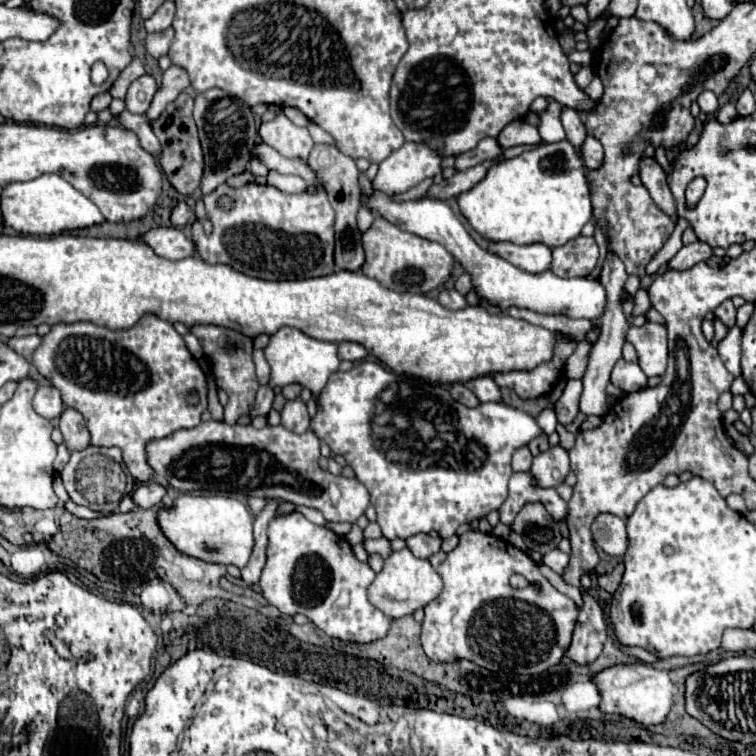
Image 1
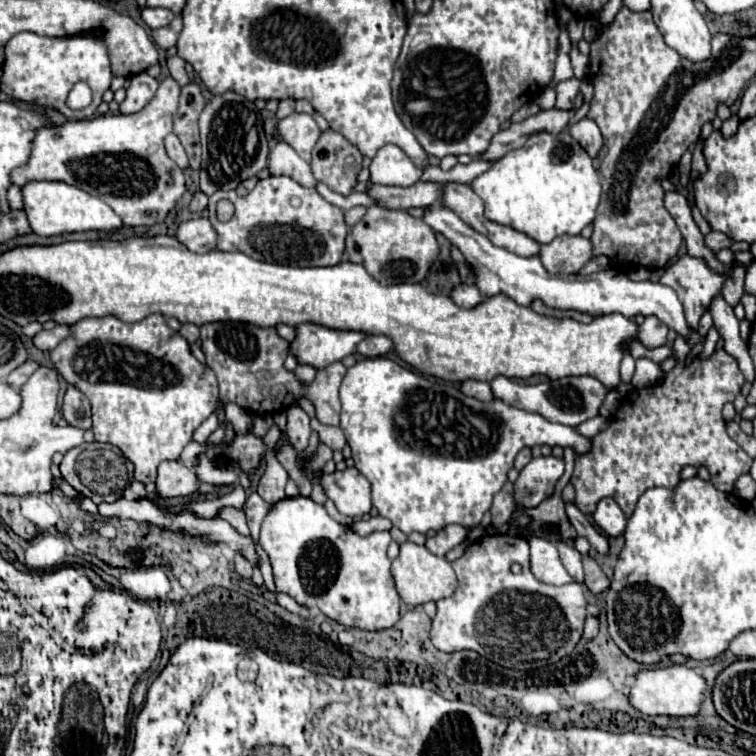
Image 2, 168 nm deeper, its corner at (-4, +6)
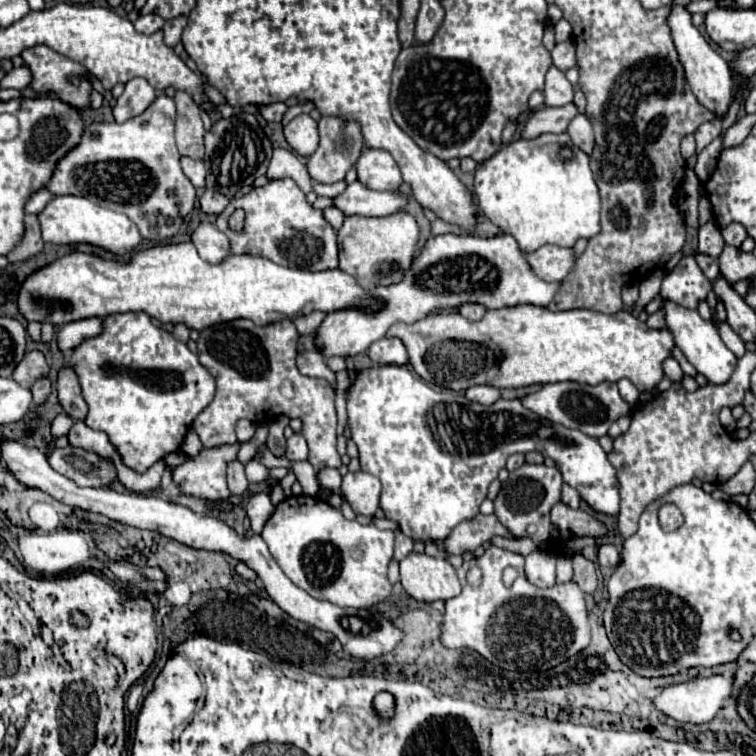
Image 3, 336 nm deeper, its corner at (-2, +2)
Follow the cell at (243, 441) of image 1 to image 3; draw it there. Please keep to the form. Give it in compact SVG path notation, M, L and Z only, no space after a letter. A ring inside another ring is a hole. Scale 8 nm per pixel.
M348 472L342 478L340 496L352 506L356 514L374 516L380 500L380 480L368 472Z

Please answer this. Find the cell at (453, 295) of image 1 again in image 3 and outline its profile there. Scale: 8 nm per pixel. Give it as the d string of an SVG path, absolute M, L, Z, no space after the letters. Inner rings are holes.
M462 304L462 306L458 308L458 312L460 312L464 318L468 318L468 320L480 320L480 318L484 316L486 308L484 308L484 306L478 306L478 304Z

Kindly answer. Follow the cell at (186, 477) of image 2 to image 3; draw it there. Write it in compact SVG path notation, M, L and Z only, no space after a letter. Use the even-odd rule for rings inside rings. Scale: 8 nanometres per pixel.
M240 442L210 450L204 448L202 454L174 468L172 472L174 484L180 488L182 494L190 494L196 498L210 498L210 500L228 498L230 492L226 488L226 464L236 458L238 448Z

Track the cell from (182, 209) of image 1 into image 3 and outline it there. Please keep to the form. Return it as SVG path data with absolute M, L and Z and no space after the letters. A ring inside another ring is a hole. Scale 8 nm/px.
M206 190L200 196L200 208L206 214L220 214L226 204L228 204L228 198L222 196L222 194L218 194L218 192L212 192L212 190Z

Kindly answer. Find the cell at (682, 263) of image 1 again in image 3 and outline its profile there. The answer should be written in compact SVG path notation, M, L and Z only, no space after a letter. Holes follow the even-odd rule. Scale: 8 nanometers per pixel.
M730 224L722 230L722 238L728 246L734 246L734 248L740 248L740 244L744 242L746 238L746 230L742 224Z

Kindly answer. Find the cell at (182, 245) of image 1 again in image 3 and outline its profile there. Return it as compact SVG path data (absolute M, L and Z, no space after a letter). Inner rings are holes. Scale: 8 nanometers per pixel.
M200 222L200 226L190 236L190 240L196 246L198 254L210 264L220 262L222 258L226 258L230 254L228 238L210 222Z

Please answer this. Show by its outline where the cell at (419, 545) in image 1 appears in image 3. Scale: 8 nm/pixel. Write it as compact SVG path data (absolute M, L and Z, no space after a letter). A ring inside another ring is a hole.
M478 514L474 520L458 524L452 530L452 534L440 542L440 546L442 546L442 550L446 550L448 556L464 554L466 550L474 552L478 546L490 542L490 538L496 534L510 536L510 532L498 522L498 518L494 514L490 514L490 516Z

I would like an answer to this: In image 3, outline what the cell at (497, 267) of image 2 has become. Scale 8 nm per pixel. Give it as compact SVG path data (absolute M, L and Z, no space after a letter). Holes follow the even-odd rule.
M658 294L654 300L650 300L644 310L646 310L646 314L654 314L654 312L658 312L660 308L666 312L666 316L664 316L664 318L666 318L666 328L668 328L670 334L674 336L674 342L676 342L678 348L684 352L684 356L688 358L688 362L690 362L700 374L704 374L710 382L714 382L714 384L724 384L724 382L730 378L730 374L732 374L732 370L734 370L734 366L736 366L736 356L734 356L734 352L730 352L730 350L726 348L726 344L722 342L722 338L720 338L720 334L716 332L714 324L702 320L696 310L688 310L688 308L684 308L684 306L678 306L678 304L670 302L668 298L662 298L660 294Z

